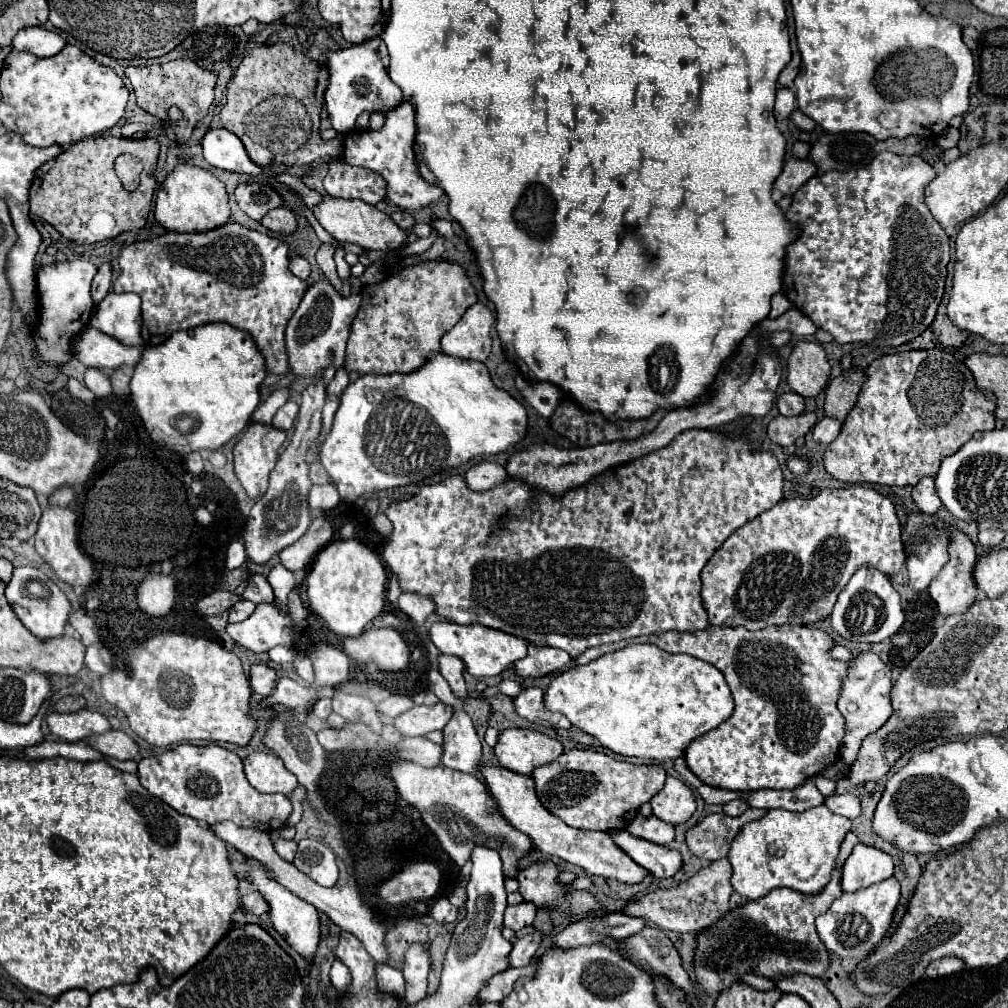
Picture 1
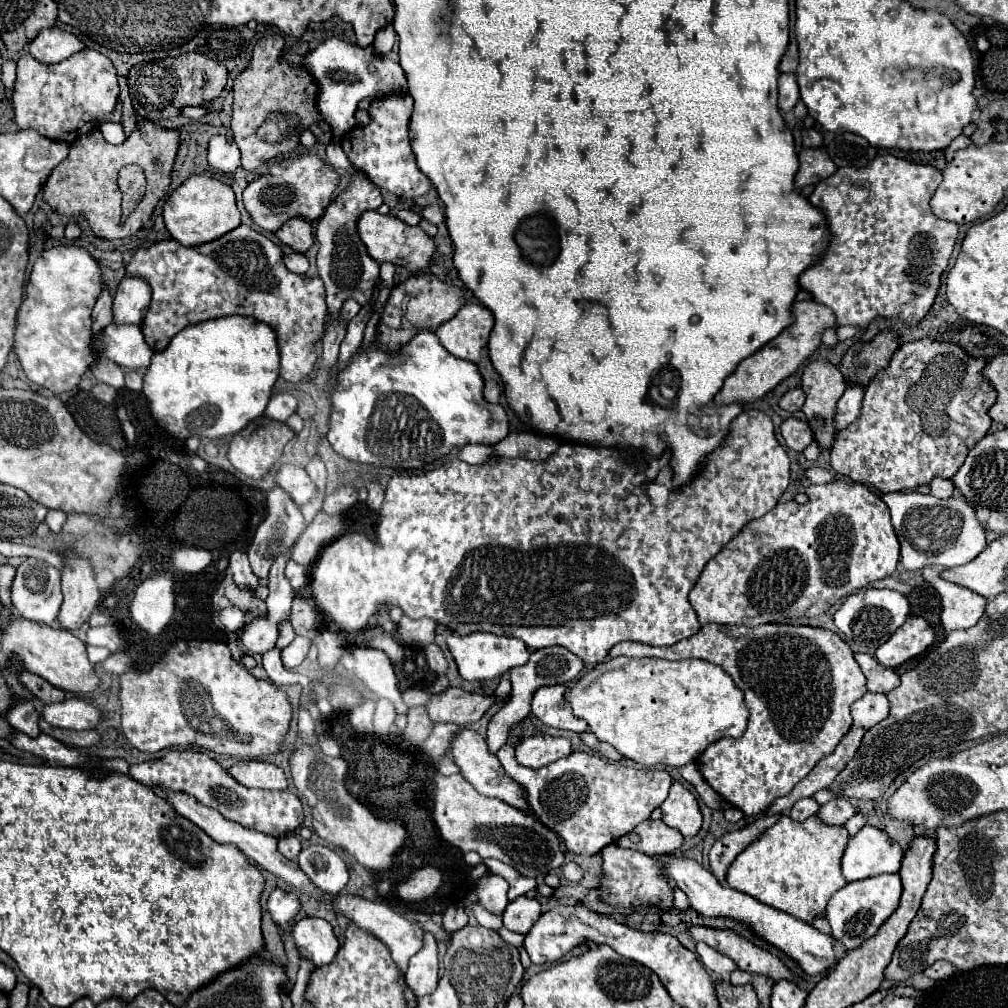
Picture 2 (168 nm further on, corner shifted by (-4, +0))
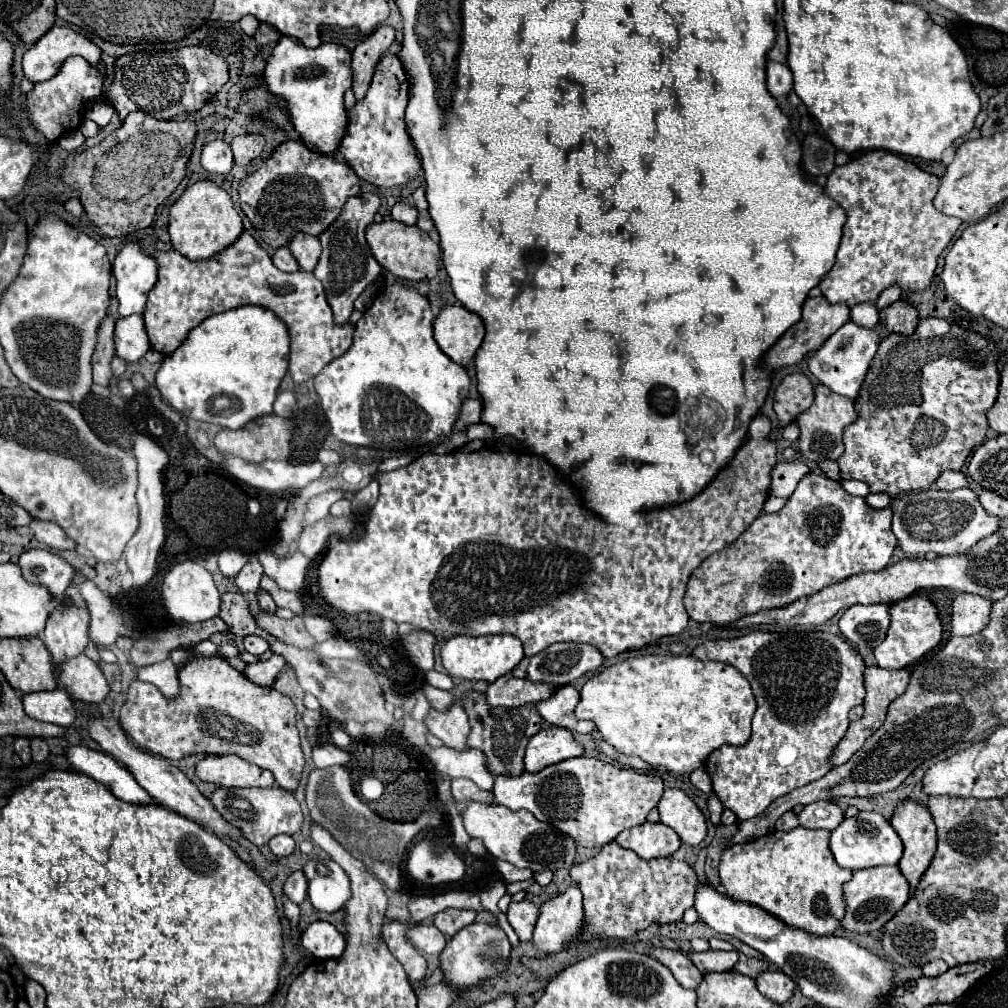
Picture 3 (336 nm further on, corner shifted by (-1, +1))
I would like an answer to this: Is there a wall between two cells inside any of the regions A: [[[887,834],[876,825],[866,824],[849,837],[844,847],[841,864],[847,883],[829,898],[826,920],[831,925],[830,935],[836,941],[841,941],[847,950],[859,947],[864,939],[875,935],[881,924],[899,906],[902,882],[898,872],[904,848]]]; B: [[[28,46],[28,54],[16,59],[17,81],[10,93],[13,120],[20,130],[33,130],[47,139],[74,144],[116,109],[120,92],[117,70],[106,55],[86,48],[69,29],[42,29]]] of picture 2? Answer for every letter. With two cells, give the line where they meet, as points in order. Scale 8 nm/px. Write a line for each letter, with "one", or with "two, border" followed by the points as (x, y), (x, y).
A: two, border (897, 873), (882, 872), (847, 883)
B: two, border (85, 48), (70, 54), (59, 62), (49, 65), (39, 63), (28, 54)

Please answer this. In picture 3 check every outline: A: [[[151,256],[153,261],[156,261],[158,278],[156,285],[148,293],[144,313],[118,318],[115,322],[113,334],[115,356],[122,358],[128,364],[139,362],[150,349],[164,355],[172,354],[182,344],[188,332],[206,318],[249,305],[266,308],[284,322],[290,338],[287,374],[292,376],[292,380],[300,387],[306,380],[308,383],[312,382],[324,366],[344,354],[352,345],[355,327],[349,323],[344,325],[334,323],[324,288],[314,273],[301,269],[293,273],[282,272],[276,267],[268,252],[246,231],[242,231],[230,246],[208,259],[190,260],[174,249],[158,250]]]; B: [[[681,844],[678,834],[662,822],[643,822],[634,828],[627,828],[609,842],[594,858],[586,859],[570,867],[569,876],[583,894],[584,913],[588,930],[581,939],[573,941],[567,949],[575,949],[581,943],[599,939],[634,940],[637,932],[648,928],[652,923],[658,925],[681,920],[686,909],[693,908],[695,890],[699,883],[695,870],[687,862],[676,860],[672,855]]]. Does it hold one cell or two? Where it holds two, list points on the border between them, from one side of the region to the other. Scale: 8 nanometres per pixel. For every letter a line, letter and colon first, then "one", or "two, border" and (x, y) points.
A: two, border (142, 315), (145, 334), (151, 348)
B: two, border (614, 841), (623, 847), (628, 847), (644, 859), (671, 856)

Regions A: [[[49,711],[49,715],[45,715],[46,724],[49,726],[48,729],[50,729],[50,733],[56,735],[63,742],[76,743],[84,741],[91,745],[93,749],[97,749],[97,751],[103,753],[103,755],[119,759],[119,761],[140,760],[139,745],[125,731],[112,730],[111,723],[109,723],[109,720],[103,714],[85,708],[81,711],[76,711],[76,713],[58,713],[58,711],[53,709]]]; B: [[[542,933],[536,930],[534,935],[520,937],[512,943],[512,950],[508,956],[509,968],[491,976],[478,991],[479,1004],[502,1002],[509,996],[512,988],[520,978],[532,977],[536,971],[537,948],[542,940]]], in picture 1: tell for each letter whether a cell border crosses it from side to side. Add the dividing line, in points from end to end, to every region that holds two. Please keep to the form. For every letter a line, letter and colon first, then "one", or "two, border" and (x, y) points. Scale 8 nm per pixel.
A: two, border (111, 730), (102, 734), (91, 735), (83, 740)
B: two, border (535, 959), (525, 966), (509, 966)

